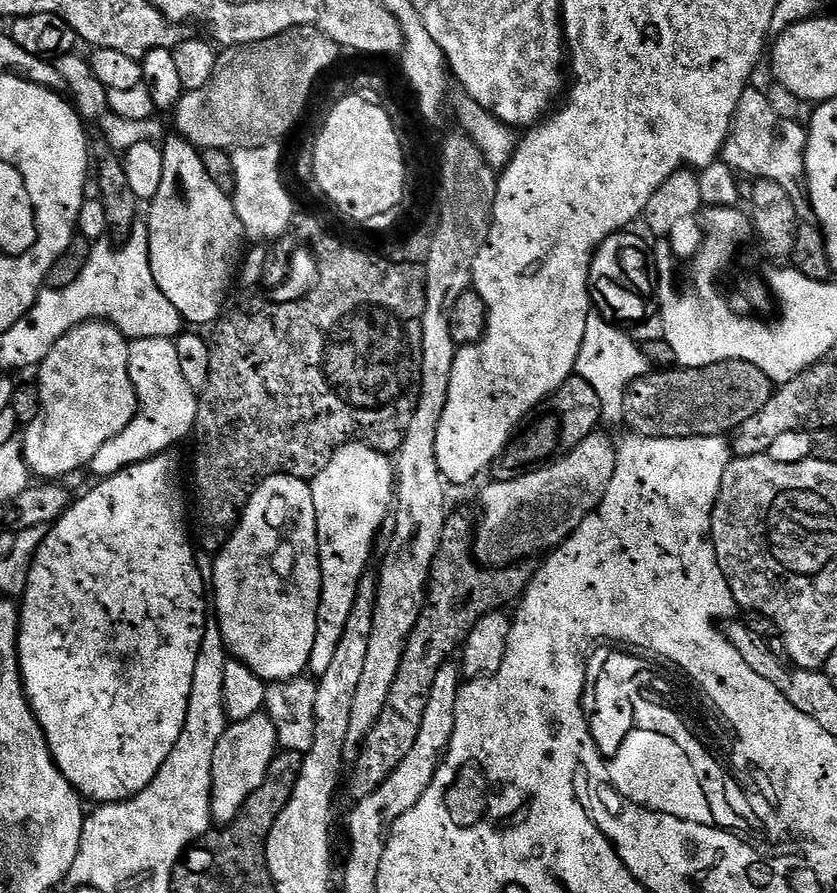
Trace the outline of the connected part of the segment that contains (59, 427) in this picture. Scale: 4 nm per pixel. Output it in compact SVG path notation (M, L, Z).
M97 319L72 328L65 336L58 338L58 342L54 342L46 358L38 365L40 377L34 381L38 389L40 409L34 422L27 425L23 433L24 440L22 436L24 460L33 477L52 482L57 478L64 478L60 476L78 471L83 464L91 465L105 442L126 430L129 422L136 417L138 405L136 391L128 373L128 345L129 341L113 324Z

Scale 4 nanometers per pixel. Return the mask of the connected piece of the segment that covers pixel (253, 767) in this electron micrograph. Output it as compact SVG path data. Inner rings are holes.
M263 710L225 727L222 738L218 738L218 746L214 750L212 767L212 818L217 825L227 826L235 820L250 794L254 794L254 790L262 786L270 762L277 751L274 722Z

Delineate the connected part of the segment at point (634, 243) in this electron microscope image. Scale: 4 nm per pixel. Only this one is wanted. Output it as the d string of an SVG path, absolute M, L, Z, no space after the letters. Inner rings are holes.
M628 234L607 236L604 239L602 250L593 255L592 263L588 265L588 286L597 313L616 322L636 322L649 315L650 309L644 305L644 300L651 301L655 297L656 285L653 273L648 273L643 262L636 257L640 252L639 238L624 235ZM612 304L620 304L620 308Z

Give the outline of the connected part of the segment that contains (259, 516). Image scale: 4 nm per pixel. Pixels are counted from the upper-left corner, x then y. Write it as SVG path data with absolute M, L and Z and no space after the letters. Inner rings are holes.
M272 476L268 480L256 485L255 492L251 493L247 504L244 505L240 519L235 528L231 529L228 540L219 549L220 557L210 572L210 584L216 587L214 596L214 616L220 625L220 632L224 636L227 651L235 659L254 670L261 680L275 682L277 680L295 680L303 677L309 671L308 663L314 650L314 638L318 630L318 606L320 605L320 587L322 574L320 573L320 555L318 554L318 534L316 533L316 515L314 514L314 498L312 486L307 479L299 476Z

